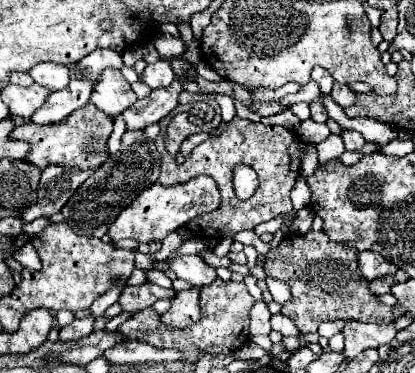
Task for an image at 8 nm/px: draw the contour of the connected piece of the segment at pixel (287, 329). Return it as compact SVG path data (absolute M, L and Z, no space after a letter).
M278 313L278 315L272 315L272 331L278 331L278 333L282 333L284 337L288 337L288 335L298 335L300 331L298 331L298 327L294 325L294 321L292 319L288 319L286 315L282 315L282 313Z

